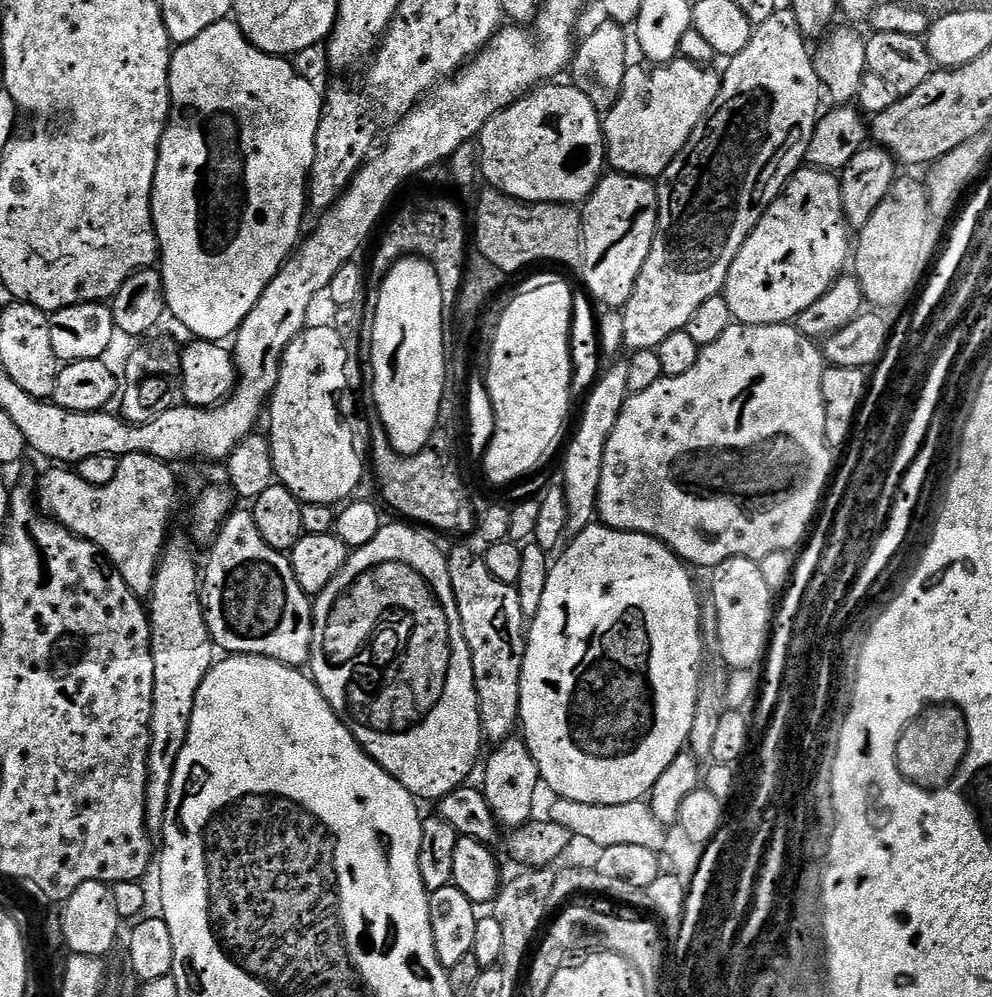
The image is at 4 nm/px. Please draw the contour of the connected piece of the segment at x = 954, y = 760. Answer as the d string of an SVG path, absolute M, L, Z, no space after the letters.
M924 700L924 704L920 704L923 713L908 716L908 720L900 724L900 732L896 732L896 744L892 744L896 776L900 776L908 788L924 792L924 796L948 792L948 788L960 780L968 756L972 756L972 720L968 720L968 708L964 708L960 700L951 700L947 707L952 710L944 707L941 700Z

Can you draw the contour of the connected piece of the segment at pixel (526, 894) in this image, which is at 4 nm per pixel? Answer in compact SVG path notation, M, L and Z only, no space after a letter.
M533 868L521 871L521 876L516 876L512 881L501 887L499 896L494 901L494 915L502 925L504 936L502 950L504 958L502 967L510 974L511 981L519 981L520 967L524 964L524 955L536 936L536 931L544 924L544 919L550 915L548 903L550 894L554 891L554 878L556 872L552 868Z

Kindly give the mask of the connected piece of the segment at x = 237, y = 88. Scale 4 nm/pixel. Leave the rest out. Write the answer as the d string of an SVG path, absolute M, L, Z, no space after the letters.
M232 18L214 22L214 26L206 26L206 30L198 34L198 38L179 45L172 53L168 75L172 110L168 114L168 125L164 128L158 150L158 166L152 187L152 217L160 247L158 271L164 283L164 303L170 316L173 316L186 331L193 332L191 335L195 339L224 342L227 341L227 336L228 339L235 337L246 314L254 310L266 286L270 286L272 279L280 273L280 267L288 261L294 249L301 243L300 227L304 224L304 204L306 208L309 203L308 177L316 153L318 122L324 112L326 100L322 92L319 92L292 63L291 59L271 56L258 50L258 46L250 43Z

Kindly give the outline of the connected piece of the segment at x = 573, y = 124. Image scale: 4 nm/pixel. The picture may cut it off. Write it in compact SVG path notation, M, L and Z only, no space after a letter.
M548 82L543 86L531 91L527 96L521 96L519 100L510 105L506 110L494 114L490 122L480 131L478 137L478 172L481 177L485 176L489 180L491 187L498 192L505 192L508 196L513 196L515 200L522 200L525 204L567 204L569 206L583 205L588 196L591 195L606 172L606 149L604 147L604 126L601 113L597 112L594 102L582 89L577 88L571 82Z

